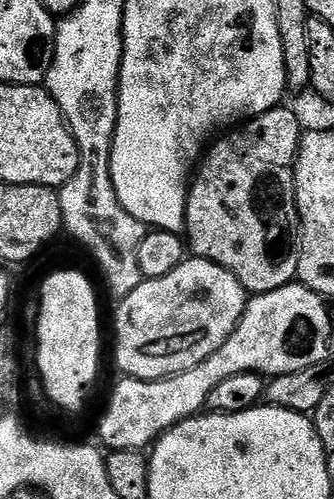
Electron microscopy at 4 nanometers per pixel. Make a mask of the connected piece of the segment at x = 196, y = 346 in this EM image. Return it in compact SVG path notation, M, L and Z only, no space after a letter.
M191 256L183 261L180 267L176 267L176 271L172 271L172 275L164 275L160 279L152 279L151 281L143 279L136 287L136 291L132 291L127 297L123 297L117 302L118 314L114 317L114 357L118 360L119 367L123 369L124 372L122 373L127 378L135 377L141 381L159 381L204 363L204 359L208 359L208 355L215 353L230 338L232 331L240 323L240 319L244 315L247 300L247 291L236 275L232 275L224 267L220 267L216 263L206 261L203 257Z

